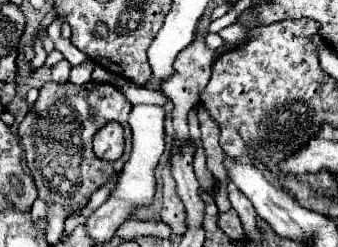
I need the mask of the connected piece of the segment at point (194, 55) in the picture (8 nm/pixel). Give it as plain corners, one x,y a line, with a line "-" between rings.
203,37
195,39
185,51
181,51
173,63
173,73
167,77
167,83
161,85
161,91
173,101
175,111
173,111
173,129
175,129
175,141
187,141
189,139
189,129
187,129
187,113
199,101
199,93
205,89
209,77
211,77
211,65
215,59
215,51
207,49
203,43

